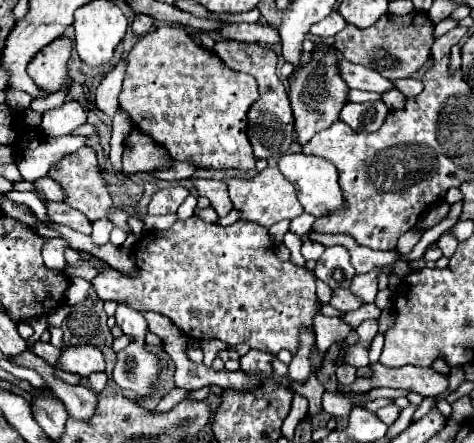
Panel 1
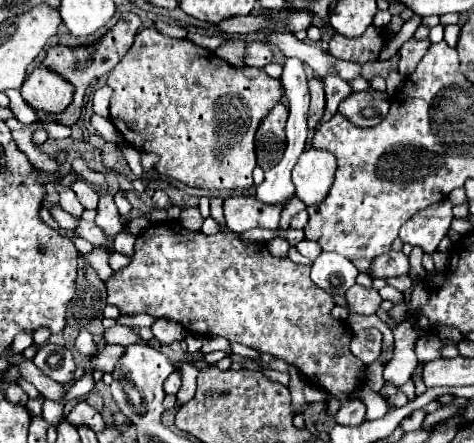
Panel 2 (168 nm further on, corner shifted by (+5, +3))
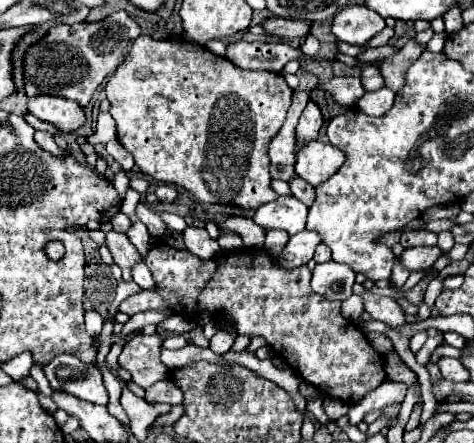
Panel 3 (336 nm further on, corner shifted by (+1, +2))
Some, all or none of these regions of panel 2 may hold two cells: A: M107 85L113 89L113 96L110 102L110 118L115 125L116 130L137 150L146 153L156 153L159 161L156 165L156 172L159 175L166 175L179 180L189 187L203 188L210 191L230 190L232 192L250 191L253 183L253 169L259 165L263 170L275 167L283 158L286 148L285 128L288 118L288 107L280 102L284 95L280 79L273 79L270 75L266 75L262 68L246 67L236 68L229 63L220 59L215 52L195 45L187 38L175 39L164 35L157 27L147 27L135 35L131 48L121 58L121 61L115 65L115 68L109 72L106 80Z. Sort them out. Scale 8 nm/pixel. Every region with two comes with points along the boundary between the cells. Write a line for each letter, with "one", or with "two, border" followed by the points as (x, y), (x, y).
A: two, border (279, 102), (266, 113), (256, 128), (254, 134), (256, 164)

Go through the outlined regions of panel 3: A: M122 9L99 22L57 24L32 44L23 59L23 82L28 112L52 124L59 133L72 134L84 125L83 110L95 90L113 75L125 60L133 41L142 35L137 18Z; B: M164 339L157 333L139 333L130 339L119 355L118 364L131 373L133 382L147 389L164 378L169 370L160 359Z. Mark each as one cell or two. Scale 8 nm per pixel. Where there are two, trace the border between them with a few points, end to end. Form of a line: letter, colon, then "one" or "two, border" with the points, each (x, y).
A: two, border (28, 97), (39, 94), (58, 95), (73, 99), (82, 108)
B: one

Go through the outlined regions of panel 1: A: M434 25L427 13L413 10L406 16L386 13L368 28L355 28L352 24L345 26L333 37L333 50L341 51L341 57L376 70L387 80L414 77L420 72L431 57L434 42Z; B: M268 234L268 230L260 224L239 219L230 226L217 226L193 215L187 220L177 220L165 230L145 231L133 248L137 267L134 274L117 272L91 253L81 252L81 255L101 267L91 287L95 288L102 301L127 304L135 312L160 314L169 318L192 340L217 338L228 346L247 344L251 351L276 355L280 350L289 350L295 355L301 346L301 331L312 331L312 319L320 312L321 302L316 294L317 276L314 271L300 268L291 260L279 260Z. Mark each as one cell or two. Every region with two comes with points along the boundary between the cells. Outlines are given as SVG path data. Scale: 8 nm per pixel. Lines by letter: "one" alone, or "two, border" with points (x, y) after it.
A: one
B: one

